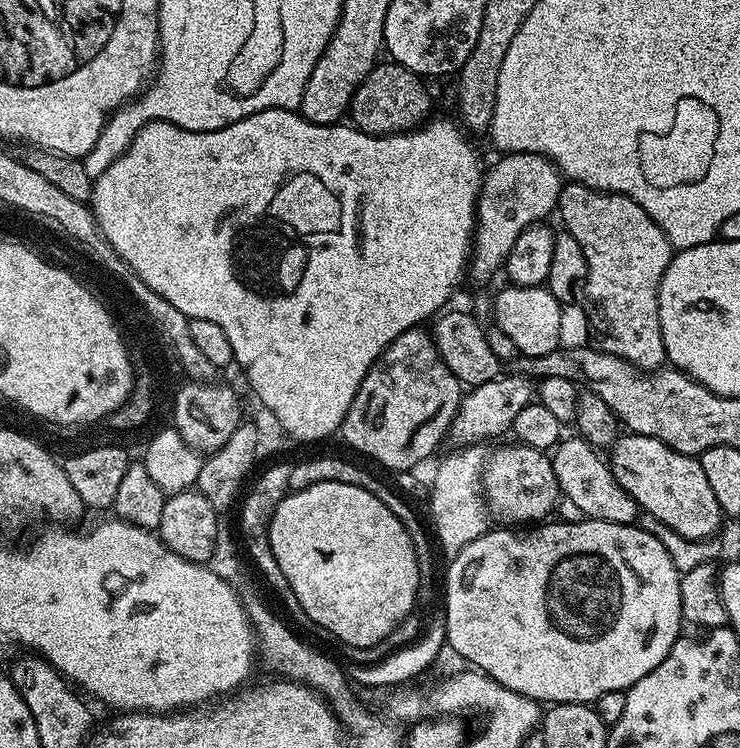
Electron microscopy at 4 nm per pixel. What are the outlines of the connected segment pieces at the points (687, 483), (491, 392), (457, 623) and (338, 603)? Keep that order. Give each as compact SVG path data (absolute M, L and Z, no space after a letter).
M621 434L617 436L615 444L610 449L610 467L614 478L634 498L637 509L649 512L658 520L670 526L682 538L690 540L706 540L717 535L720 528L722 513L718 506L718 498L714 498L714 490L710 490L710 481L706 478L706 470L702 470L699 459L676 452L666 446L659 438L637 436L635 434Z
M501 374L495 380L482 382L482 386L468 388L461 395L458 410L448 427L447 439L453 440L453 445L456 446L483 445L484 440L492 440L503 432L507 433L515 416L521 412L522 406L533 403L533 400L534 384L527 376Z
M582 519L578 522L544 522L527 530L513 530L508 526L496 526L483 532L470 546L451 557L446 564L446 575L442 597L442 609L446 616L447 647L453 648L473 669L485 672L506 690L514 690L526 698L545 705L586 704L591 705L602 694L623 692L633 688L654 666L670 654L670 650L681 639L680 624L685 623L682 614L680 578L682 572L675 568L666 547L654 536L636 524L619 524L605 520Z
M318 482L314 486L306 486L306 490L289 491L284 500L278 502L267 526L267 533L270 550L273 551L279 569L286 574L286 582L290 582L290 587L294 590L299 605L309 614L315 627L320 630L325 628L330 635L337 636L342 643L349 644L352 648L372 648L375 644L382 643L411 614L412 607L418 604L419 566L414 542L404 523L386 505L378 502L378 498L374 498L374 494L370 494L370 490L362 490L362 486L350 486L342 482Z

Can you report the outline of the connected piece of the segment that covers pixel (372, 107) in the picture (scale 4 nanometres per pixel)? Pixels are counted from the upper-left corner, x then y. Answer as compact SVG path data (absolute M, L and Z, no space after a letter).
M395 62L377 63L375 68L358 86L352 98L350 120L362 132L369 132L371 136L386 136L397 132L411 132L419 128L429 119L428 111L432 108L432 96L423 79L415 72L406 70L406 66Z

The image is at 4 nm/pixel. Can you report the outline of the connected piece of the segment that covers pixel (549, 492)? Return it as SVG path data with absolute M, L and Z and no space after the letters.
M511 443L489 451L484 462L480 487L488 502L489 513L508 526L528 526L533 522L547 521L551 517L548 515L557 511L562 496L552 457L548 452L539 452L525 444Z

